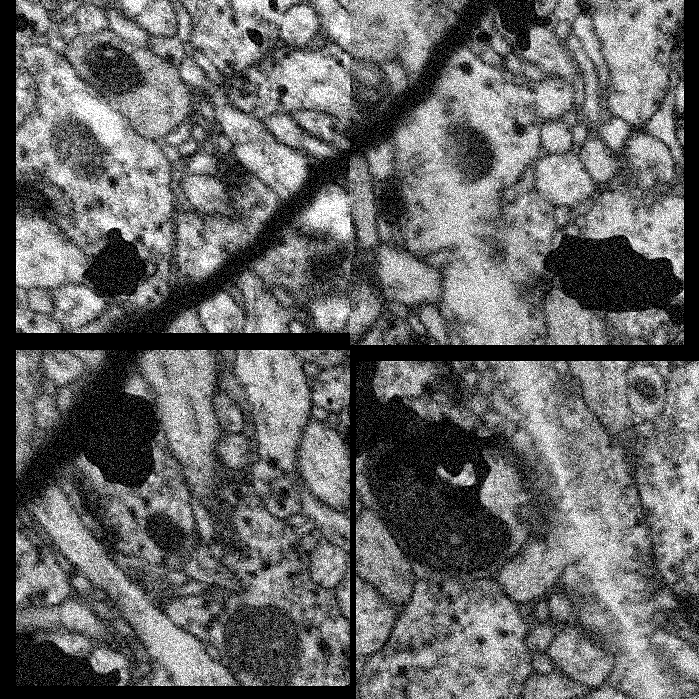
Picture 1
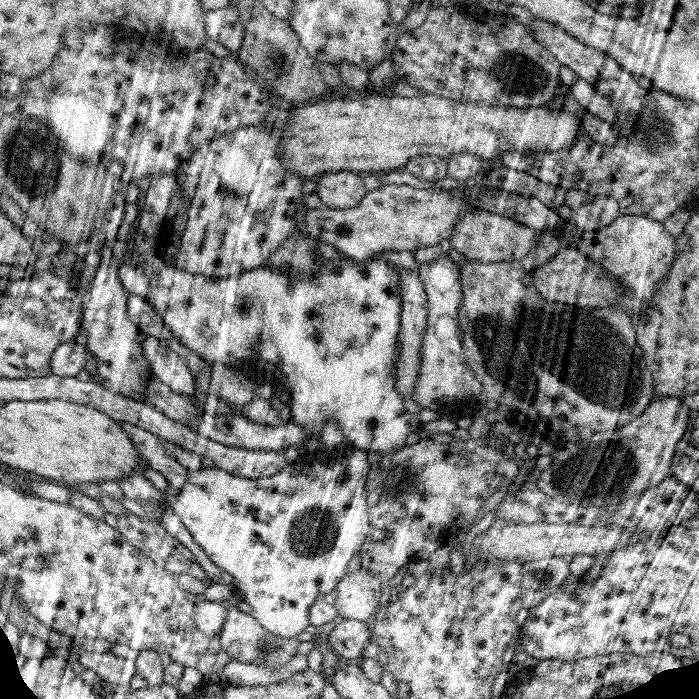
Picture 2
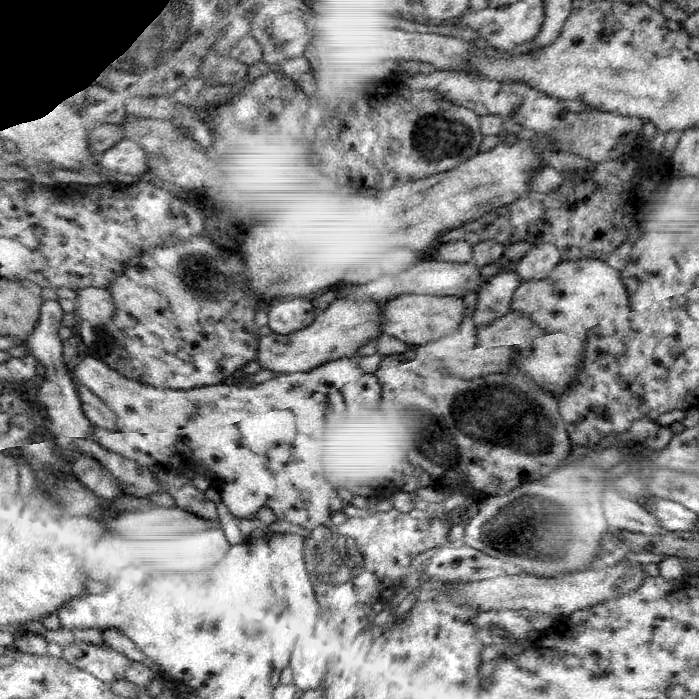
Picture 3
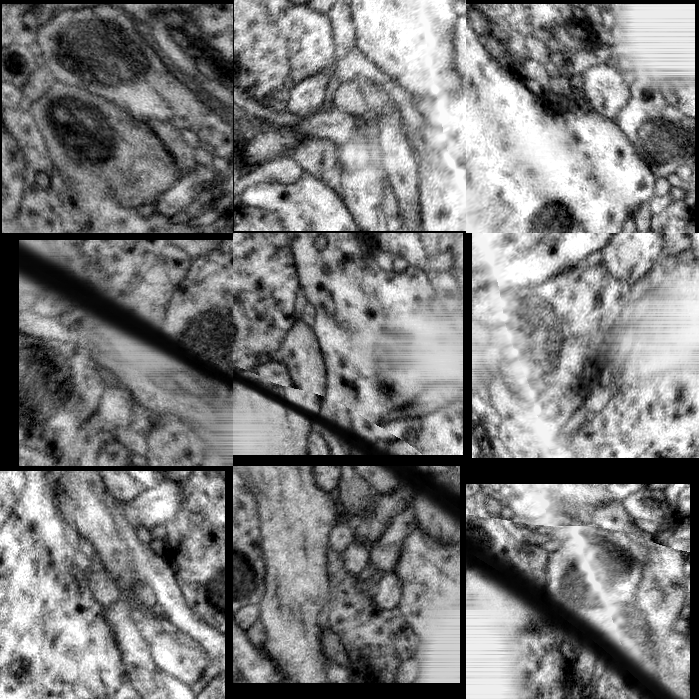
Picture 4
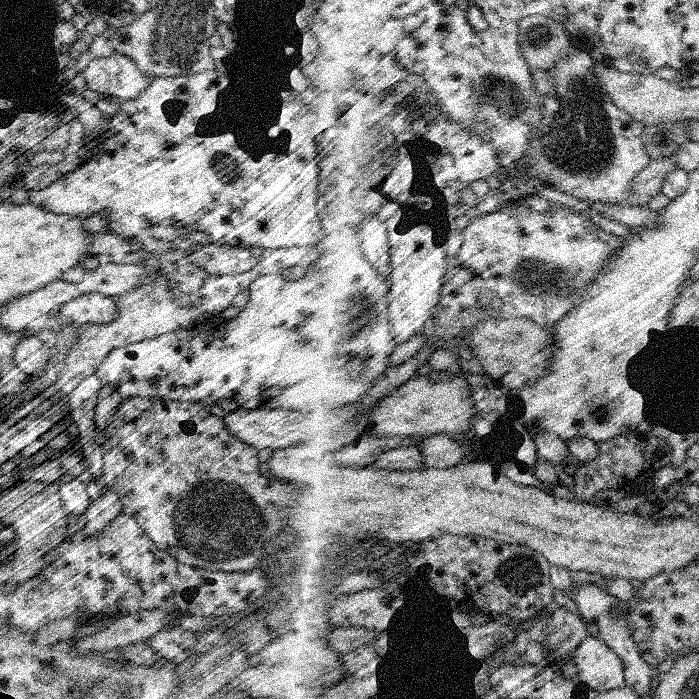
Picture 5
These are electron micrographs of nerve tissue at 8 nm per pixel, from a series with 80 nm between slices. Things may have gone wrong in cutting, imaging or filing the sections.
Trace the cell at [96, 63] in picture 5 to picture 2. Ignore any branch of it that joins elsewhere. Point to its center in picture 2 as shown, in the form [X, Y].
[211, 618]

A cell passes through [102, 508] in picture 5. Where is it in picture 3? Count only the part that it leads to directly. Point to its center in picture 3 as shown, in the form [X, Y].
[97, 308]

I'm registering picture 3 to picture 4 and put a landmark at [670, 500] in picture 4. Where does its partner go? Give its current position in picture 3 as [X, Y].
[514, 648]

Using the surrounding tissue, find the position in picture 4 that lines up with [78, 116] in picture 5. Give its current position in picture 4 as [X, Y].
[557, 59]

